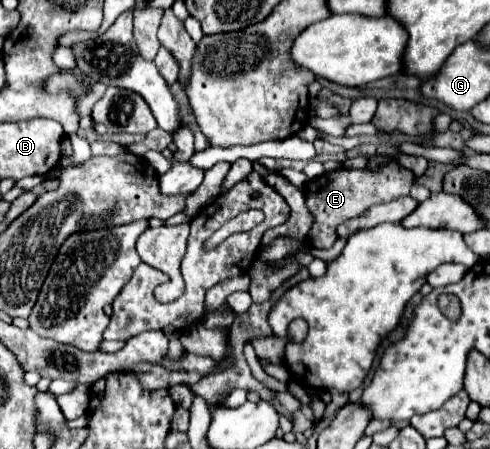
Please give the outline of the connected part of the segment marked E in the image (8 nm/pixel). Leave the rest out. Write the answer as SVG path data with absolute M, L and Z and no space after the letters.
M429 162L429 168L425 172L423 178L413 176L411 170L403 168L401 164L387 164L385 168L381 168L379 172L369 172L369 170L351 170L351 168L337 168L333 172L325 172L321 176L317 176L315 180L309 180L305 184L305 200L309 210L315 216L311 234L309 234L309 244L313 248L331 248L333 242L337 240L335 232L337 226L349 218L355 218L359 212L371 208L373 204L381 204L381 202L391 202L399 196L407 196L413 184L421 184L427 186L431 192L433 190L441 190L443 186L443 176L447 174L447 170L451 170L451 164L439 164L439 162Z

